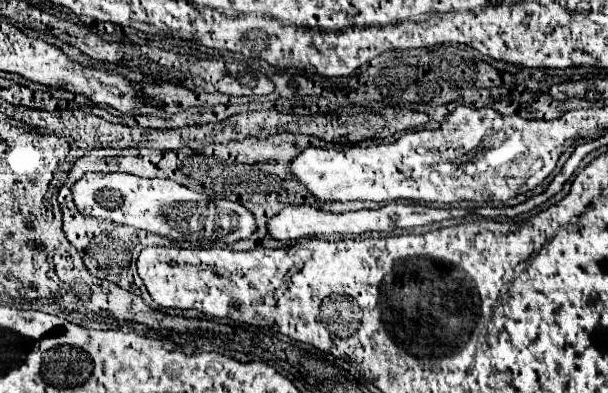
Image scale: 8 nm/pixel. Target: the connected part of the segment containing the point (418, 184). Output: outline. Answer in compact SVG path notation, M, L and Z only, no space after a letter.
M460 105L446 123L438 129L424 129L406 133L396 143L374 145L374 147L348 147L348 149L318 149L308 147L292 161L292 173L302 181L304 187L318 201L440 201L440 203L458 203L458 201L508 201L520 193L532 191L540 185L556 167L560 155L572 141L556 141L556 121L544 119L522 119L520 115L500 115L490 107L472 109Z

